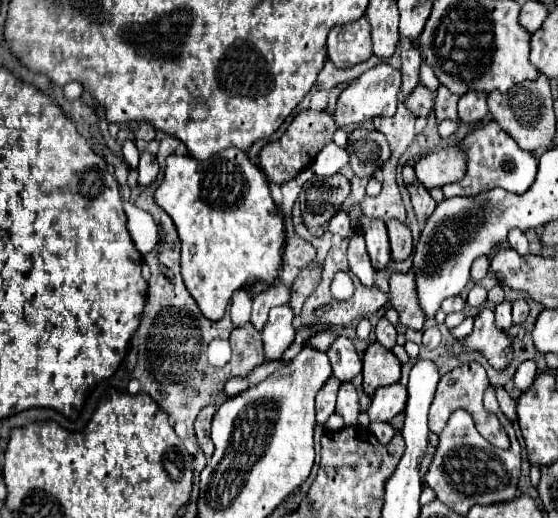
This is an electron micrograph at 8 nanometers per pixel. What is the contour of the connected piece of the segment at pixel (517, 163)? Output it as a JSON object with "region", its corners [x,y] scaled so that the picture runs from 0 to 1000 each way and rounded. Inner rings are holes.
{"region":[[[876,234],[876,237],[848,249],[830,268],[830,284],[837,295],[837,334],[826,349],[794,361],[794,373],[801,384],[808,384],[808,380],[848,380],[848,376],[858,376],[858,373],[887,365],[887,361],[898,361],[905,369],[934,376],[955,357],[955,346],[962,338],[959,299],[952,292],[934,288],[923,276],[923,268],[916,268],[916,261],[909,261],[894,245],[894,237]]]}

